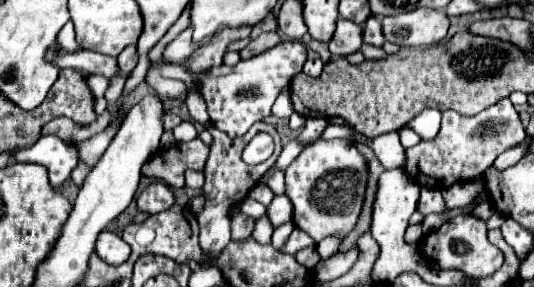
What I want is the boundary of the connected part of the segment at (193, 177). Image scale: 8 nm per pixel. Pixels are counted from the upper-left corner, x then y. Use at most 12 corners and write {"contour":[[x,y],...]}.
{"contour":[[187,170],[187,188],[201,190],[205,184],[203,172]]}

